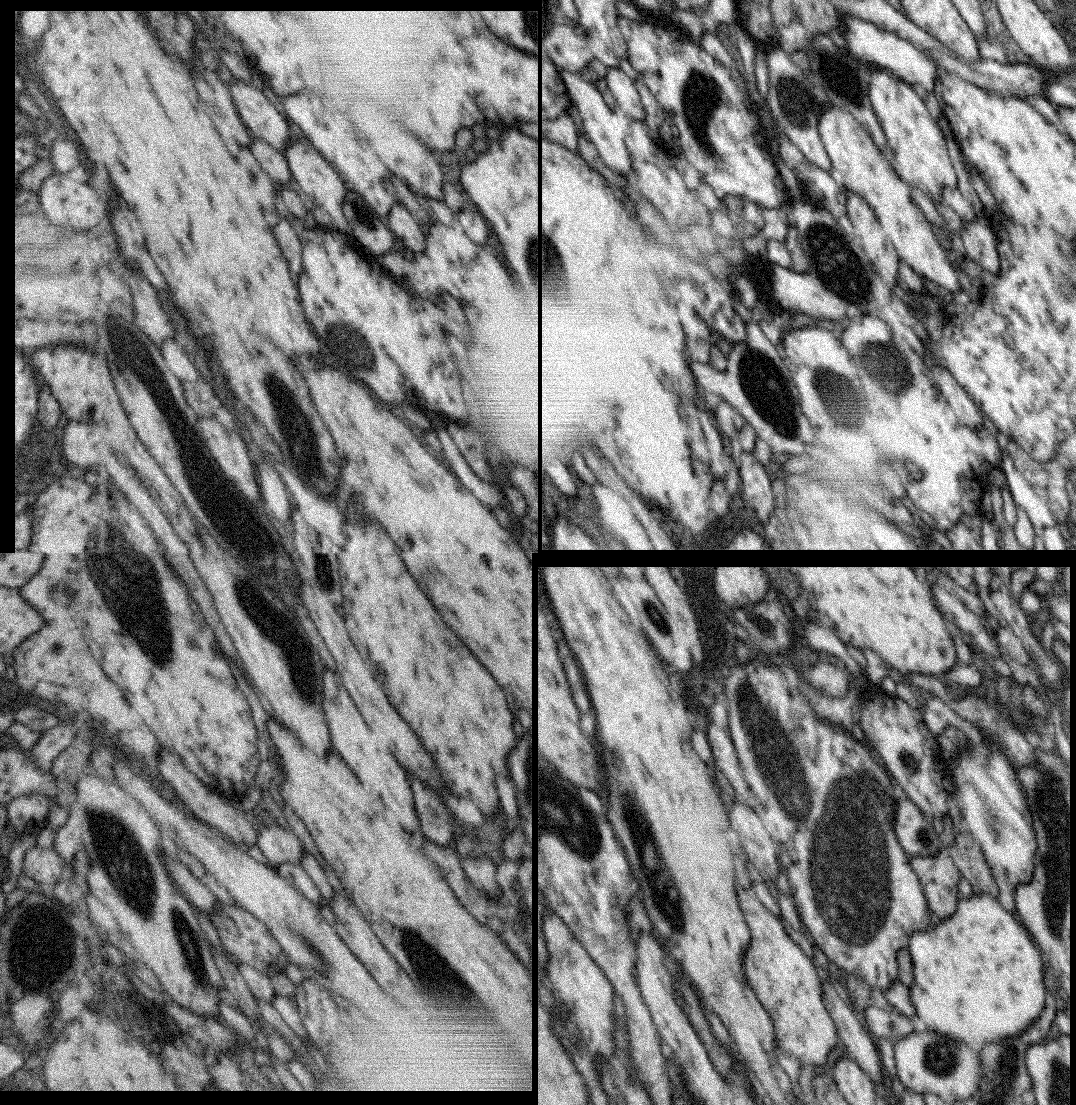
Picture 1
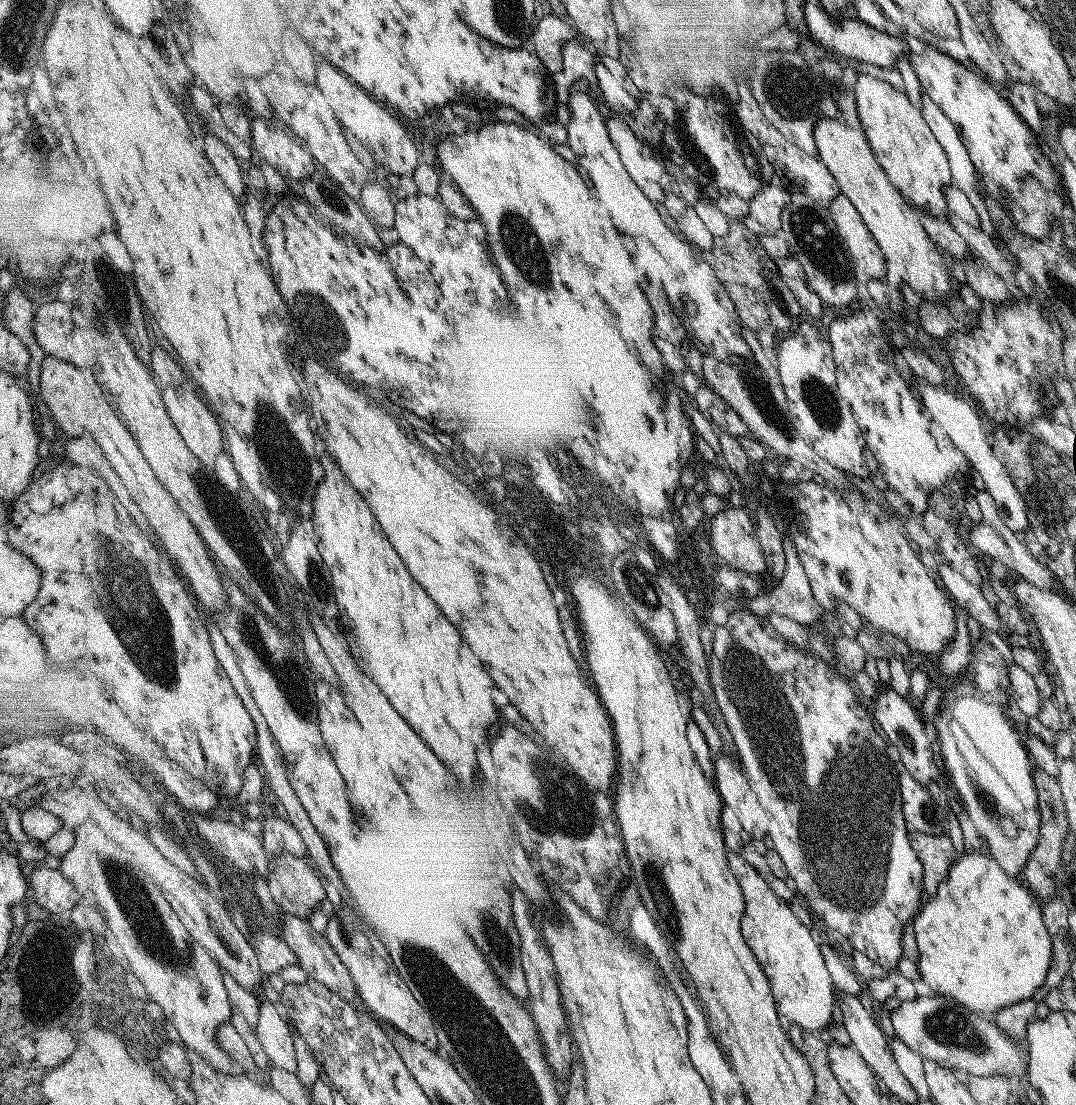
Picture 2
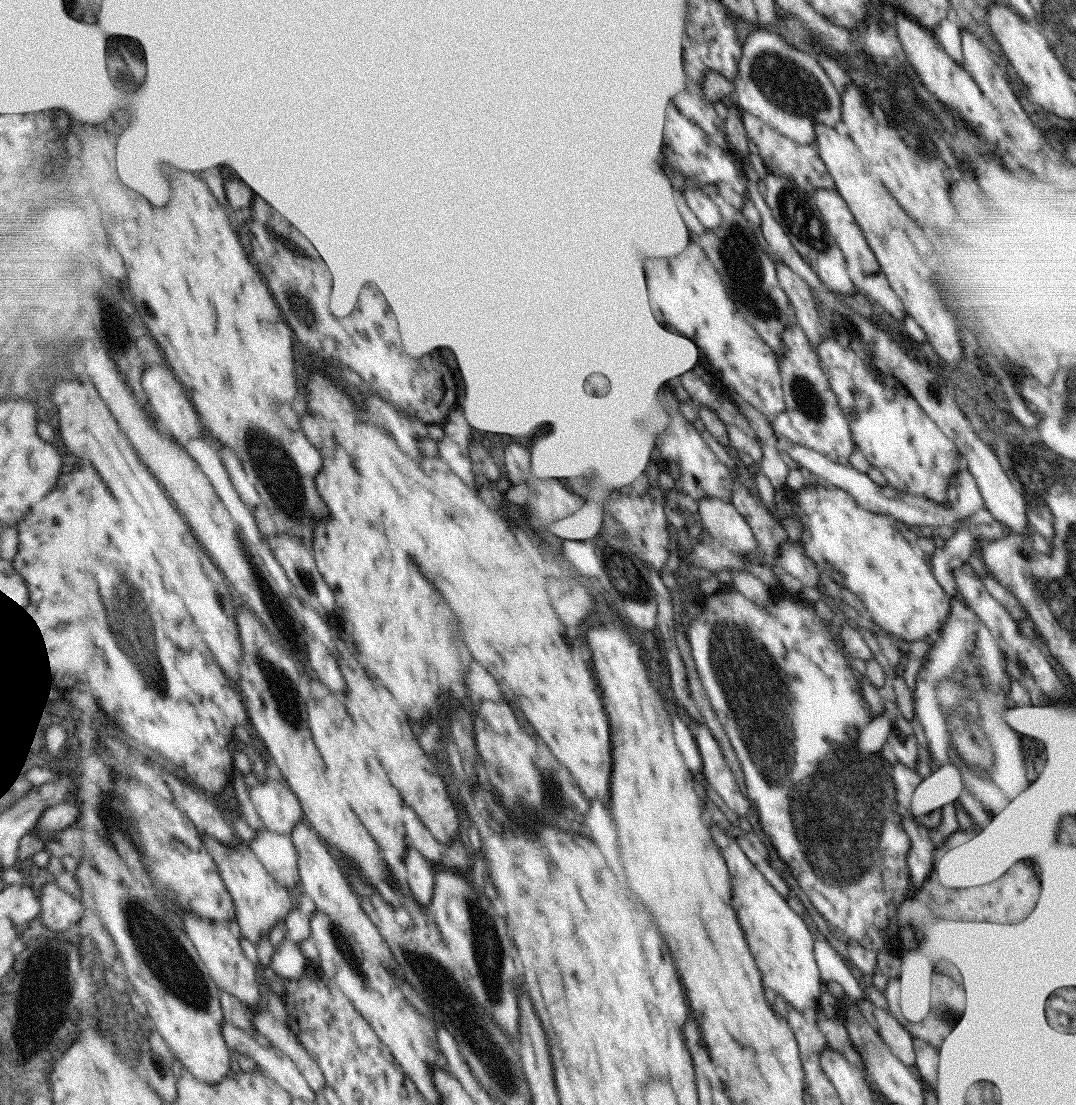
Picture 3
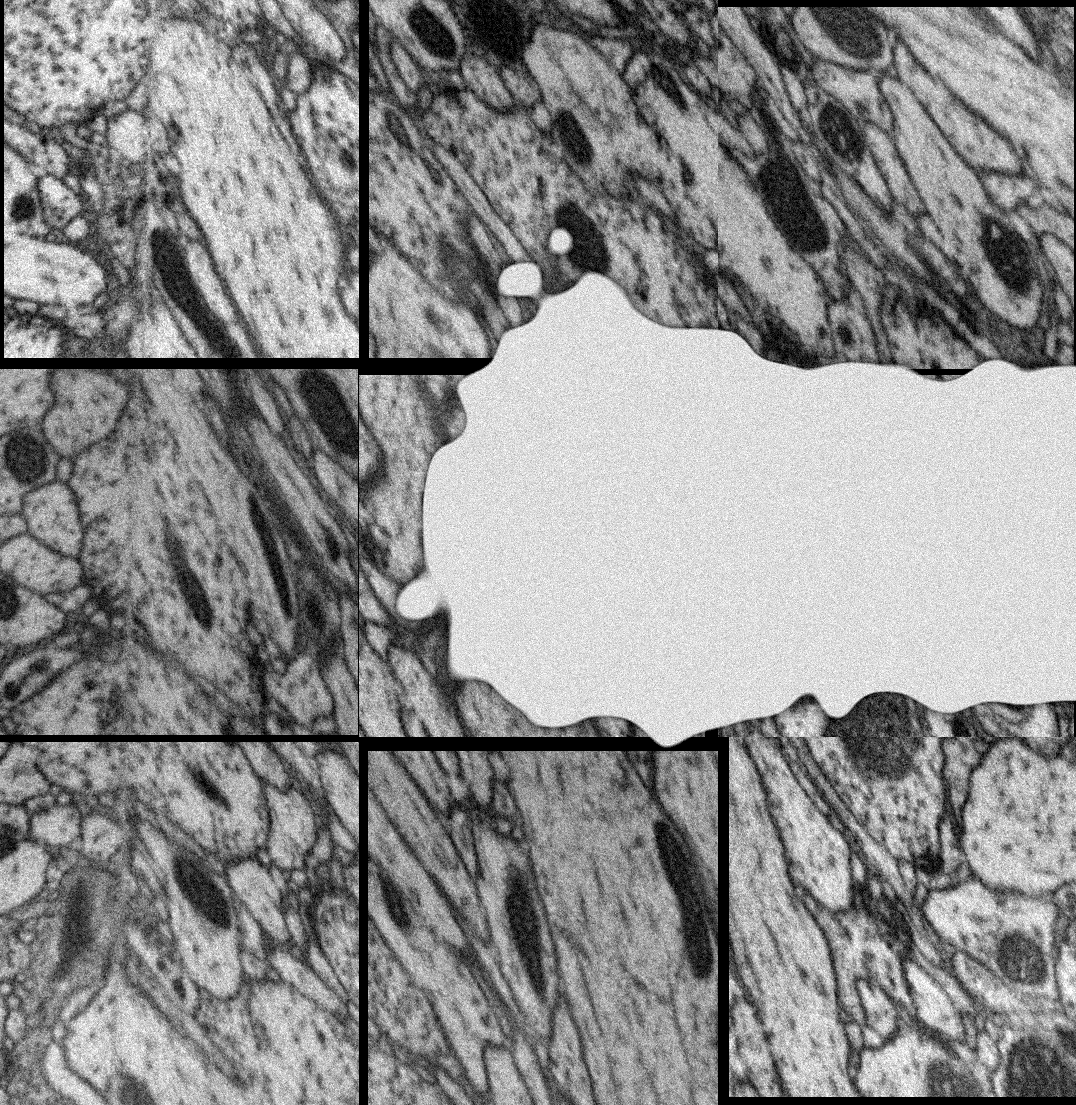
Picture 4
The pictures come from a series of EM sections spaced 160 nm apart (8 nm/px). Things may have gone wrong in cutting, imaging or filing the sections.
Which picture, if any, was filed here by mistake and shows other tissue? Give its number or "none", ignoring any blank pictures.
none

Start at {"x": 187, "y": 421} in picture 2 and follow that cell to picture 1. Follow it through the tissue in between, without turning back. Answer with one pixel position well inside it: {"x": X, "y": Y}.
{"x": 232, "y": 453}

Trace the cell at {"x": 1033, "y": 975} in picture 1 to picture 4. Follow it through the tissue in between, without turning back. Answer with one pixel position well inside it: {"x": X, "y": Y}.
{"x": 1032, "y": 824}

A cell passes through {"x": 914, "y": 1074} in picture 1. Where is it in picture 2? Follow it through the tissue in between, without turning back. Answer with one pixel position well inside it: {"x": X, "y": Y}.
{"x": 935, "y": 1029}

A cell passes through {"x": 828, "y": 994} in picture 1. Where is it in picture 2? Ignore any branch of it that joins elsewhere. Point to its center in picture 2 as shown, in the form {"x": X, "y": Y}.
{"x": 865, "y": 1038}

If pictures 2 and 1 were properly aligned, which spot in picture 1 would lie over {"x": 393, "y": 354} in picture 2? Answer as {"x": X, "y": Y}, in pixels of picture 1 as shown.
{"x": 408, "y": 365}

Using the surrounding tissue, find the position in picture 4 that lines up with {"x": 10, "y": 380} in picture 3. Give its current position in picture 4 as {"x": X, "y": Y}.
{"x": 69, "y": 275}

